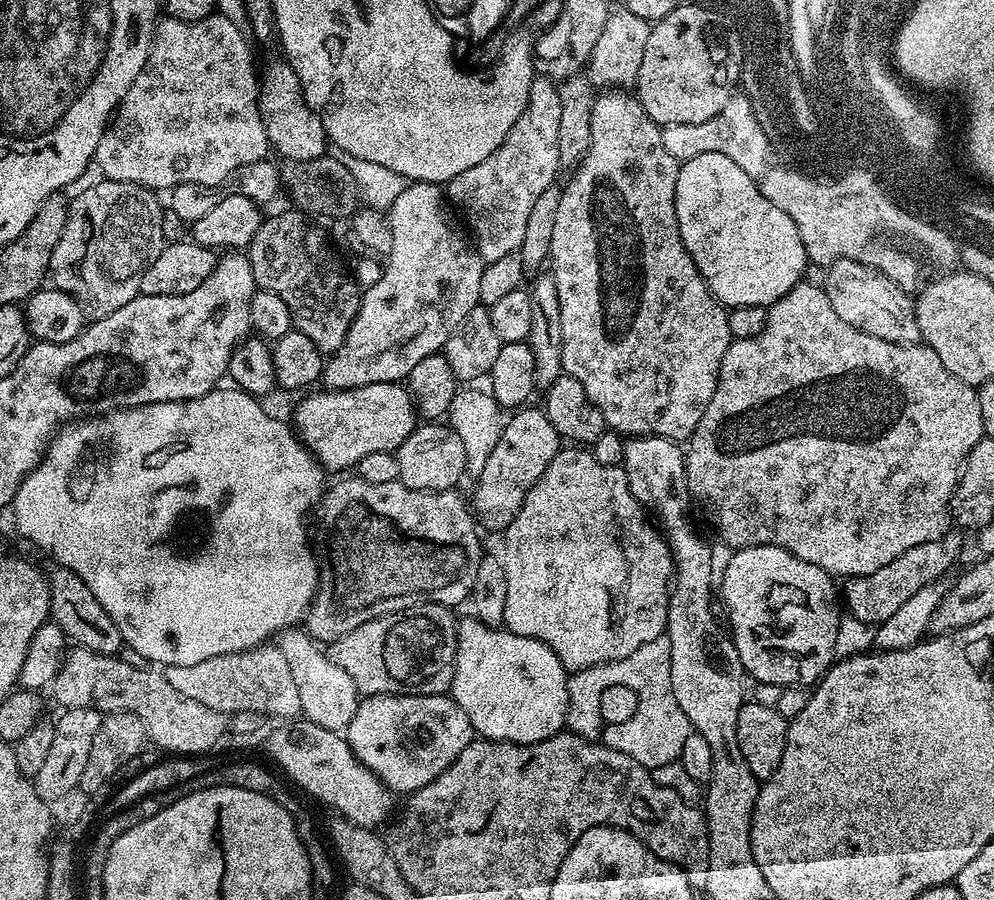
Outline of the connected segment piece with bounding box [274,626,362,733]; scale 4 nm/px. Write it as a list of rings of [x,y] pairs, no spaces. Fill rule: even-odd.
[[[289,626],[279,633],[274,640],[282,658],[290,665],[290,674],[294,678],[294,686],[298,686],[300,712],[303,719],[314,722],[331,732],[343,733],[344,728],[353,727],[352,719],[360,708],[362,697],[354,686],[354,678],[346,674],[330,662],[327,651],[317,641],[308,635],[300,626]],[[352,724],[352,725],[351,725]]]

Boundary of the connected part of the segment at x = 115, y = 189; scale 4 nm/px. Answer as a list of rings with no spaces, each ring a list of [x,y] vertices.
[[[104,180],[70,201],[66,230],[54,246],[48,267],[51,287],[69,292],[89,313],[100,316],[141,295],[142,274],[162,254],[166,243],[166,208],[156,196],[153,189],[134,182]]]

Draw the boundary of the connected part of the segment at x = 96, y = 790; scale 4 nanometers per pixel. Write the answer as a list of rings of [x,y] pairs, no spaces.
[[[109,712],[101,719],[98,734],[90,746],[90,758],[86,770],[82,770],[79,791],[88,796],[107,798],[131,776],[142,774],[158,758],[156,744],[150,738],[142,718],[132,712]]]

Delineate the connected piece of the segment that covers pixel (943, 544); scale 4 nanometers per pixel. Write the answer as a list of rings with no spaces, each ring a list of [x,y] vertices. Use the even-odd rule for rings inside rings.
[[[956,530],[945,532],[942,538],[934,542],[922,542],[922,546],[914,546],[914,550],[906,550],[894,562],[882,566],[882,570],[874,570],[874,574],[865,576],[853,576],[843,585],[842,600],[847,611],[855,618],[861,620],[863,624],[875,626],[886,622],[890,614],[898,614],[898,609],[907,602],[909,598],[914,598],[918,590],[927,584],[935,584],[956,564],[956,559],[960,556],[960,551],[964,548],[964,540],[961,533]]]

